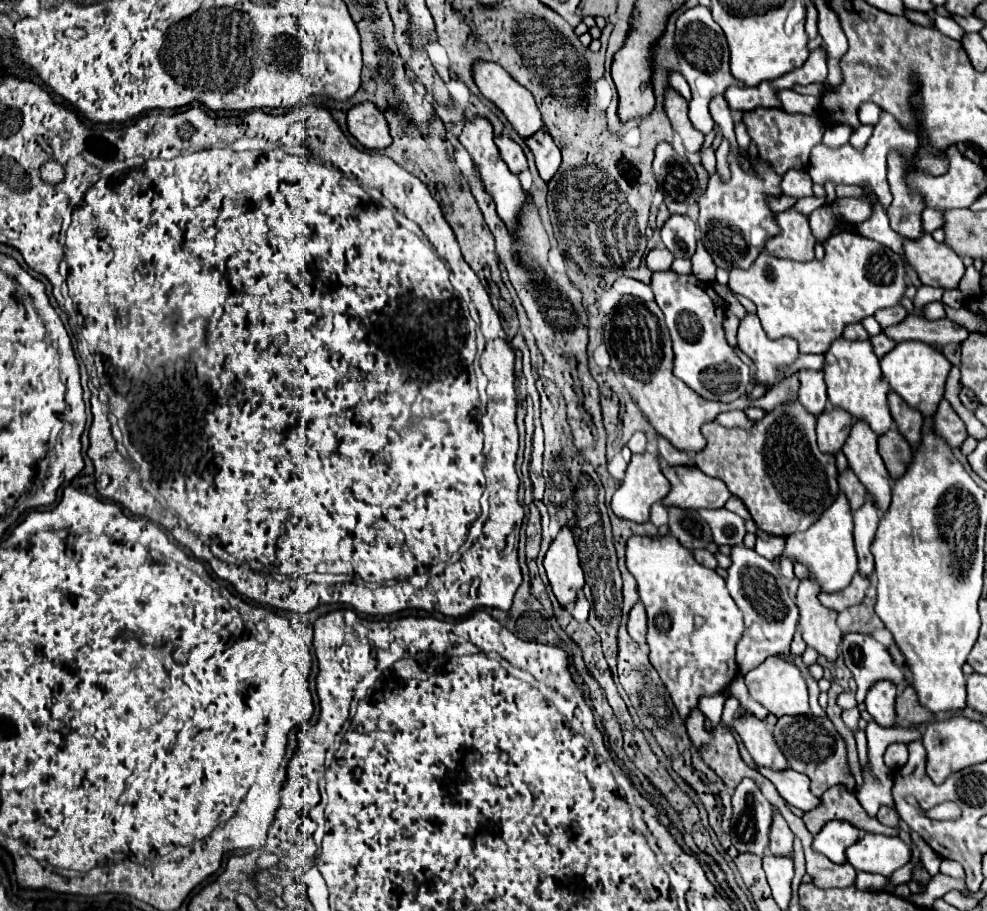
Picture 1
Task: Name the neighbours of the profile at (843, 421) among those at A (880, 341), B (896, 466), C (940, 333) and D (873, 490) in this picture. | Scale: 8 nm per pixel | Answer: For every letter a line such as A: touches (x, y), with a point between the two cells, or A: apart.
A: apart
B: apart
C: apart
D: touches (848, 435)

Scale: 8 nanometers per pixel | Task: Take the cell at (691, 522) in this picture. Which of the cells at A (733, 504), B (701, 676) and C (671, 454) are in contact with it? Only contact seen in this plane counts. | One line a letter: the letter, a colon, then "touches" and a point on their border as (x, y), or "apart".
A: apart
B: touches (679, 542)
C: apart

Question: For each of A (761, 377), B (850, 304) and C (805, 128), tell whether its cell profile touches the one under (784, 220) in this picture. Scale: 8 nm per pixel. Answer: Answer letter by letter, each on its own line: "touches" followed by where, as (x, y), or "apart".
A: apart
B: touches (787, 258)
C: apart

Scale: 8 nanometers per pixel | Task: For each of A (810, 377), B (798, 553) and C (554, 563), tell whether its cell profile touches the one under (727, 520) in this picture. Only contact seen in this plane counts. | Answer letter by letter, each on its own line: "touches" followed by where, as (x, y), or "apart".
A: apart
B: apart
C: apart

